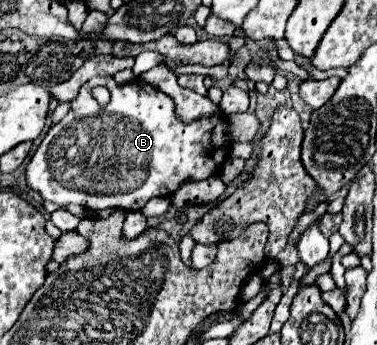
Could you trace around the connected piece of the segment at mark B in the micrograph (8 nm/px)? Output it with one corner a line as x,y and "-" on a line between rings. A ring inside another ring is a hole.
95,76
87,80
79,96
71,102
65,118
51,126
37,152
27,164
27,182
37,190
43,200
63,204
79,204
83,208
121,208
141,210
155,196
171,196
185,180
205,180
211,174
221,172
231,152
231,140
227,136
227,118
213,114
201,116
189,124
181,122
175,114
173,100
159,88
135,78
127,84
117,84
113,78
-
105,86
111,92
111,102
101,108
91,96
91,88

